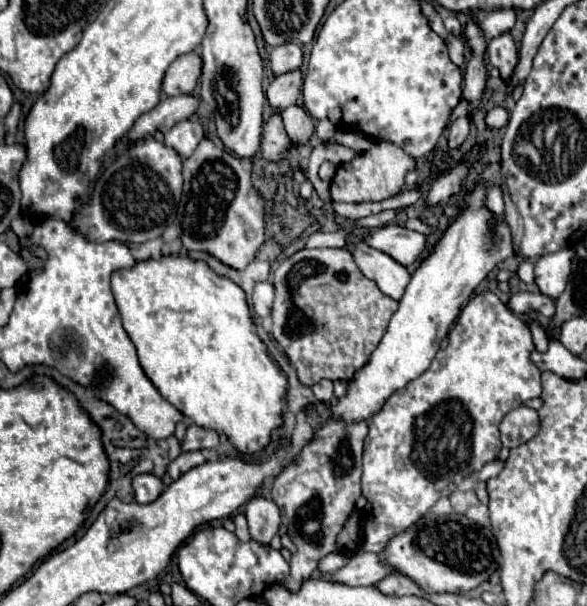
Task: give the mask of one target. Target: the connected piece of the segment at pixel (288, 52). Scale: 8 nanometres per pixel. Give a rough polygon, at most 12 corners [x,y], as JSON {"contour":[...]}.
{"contour":[[295,42],[275,46],[271,70],[275,76],[303,64],[303,48]]}

